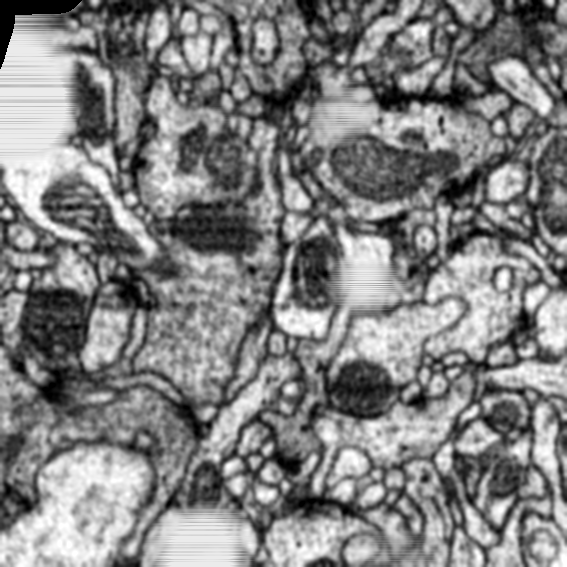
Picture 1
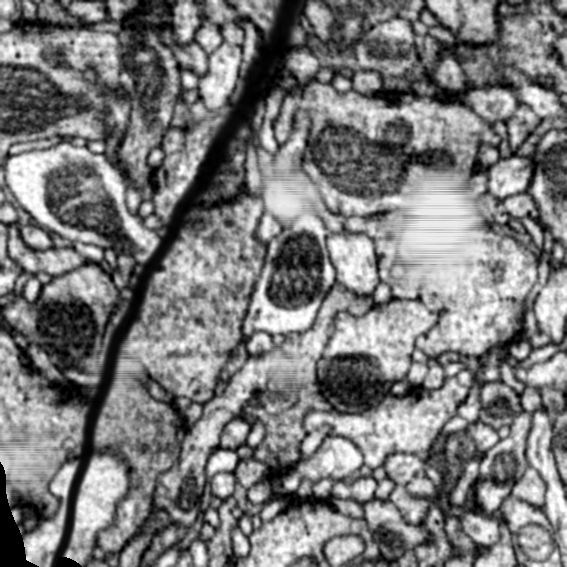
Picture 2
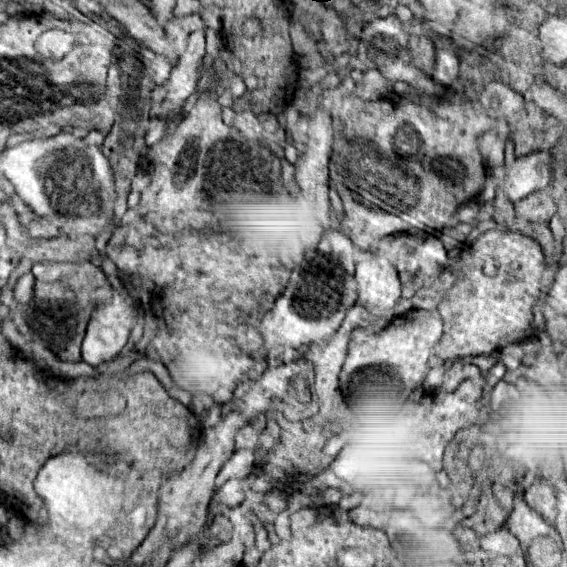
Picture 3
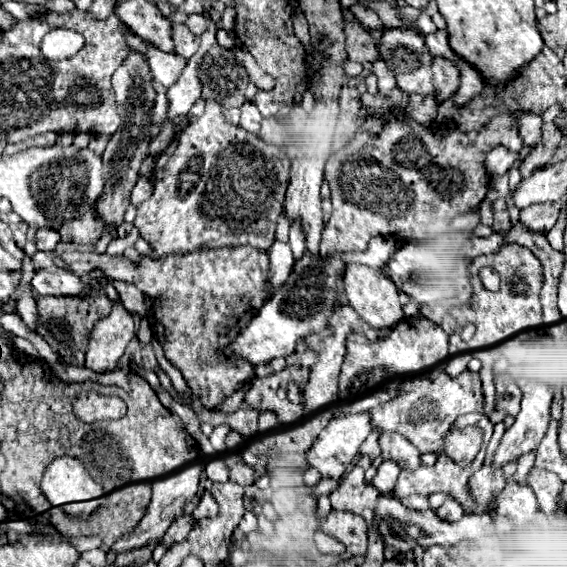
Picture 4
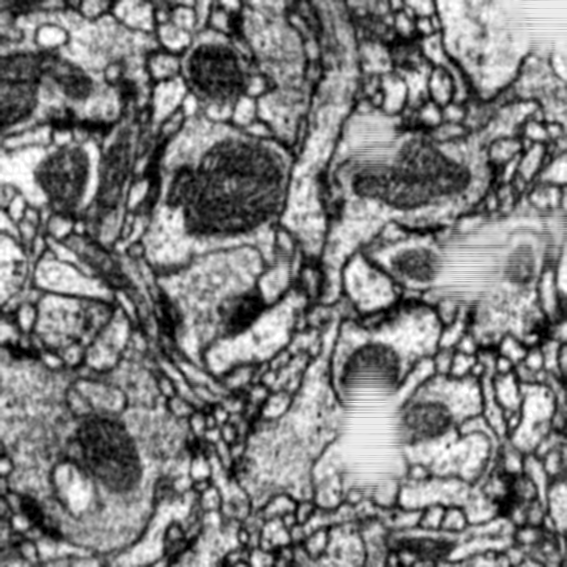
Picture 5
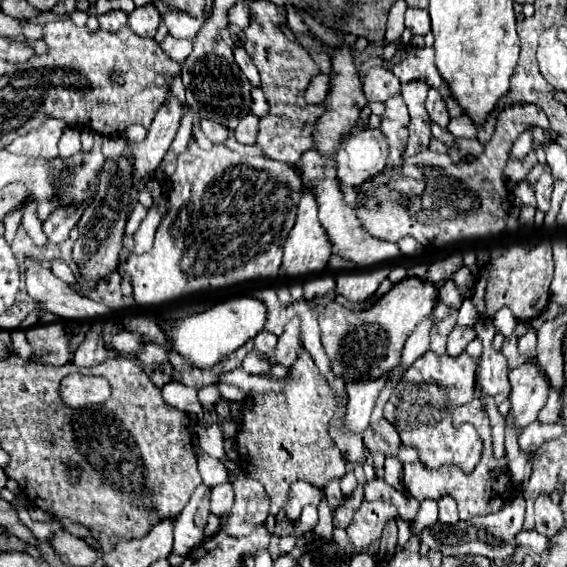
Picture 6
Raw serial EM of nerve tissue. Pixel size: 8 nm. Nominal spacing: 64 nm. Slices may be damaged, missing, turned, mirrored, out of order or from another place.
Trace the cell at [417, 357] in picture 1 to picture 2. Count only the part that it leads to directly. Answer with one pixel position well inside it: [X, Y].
[370, 353]

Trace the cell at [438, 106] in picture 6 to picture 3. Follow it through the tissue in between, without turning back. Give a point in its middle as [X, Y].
[422, 51]

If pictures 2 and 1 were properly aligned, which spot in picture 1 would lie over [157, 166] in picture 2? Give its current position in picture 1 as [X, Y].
[139, 159]

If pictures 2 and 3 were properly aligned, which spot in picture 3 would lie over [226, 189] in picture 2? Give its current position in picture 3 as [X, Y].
[252, 197]

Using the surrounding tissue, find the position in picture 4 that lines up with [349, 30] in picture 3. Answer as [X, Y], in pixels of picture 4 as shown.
[367, 35]

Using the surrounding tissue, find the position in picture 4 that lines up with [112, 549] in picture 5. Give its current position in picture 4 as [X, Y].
[110, 536]

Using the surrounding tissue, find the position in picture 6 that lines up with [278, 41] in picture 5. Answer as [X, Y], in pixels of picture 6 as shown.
[279, 61]

